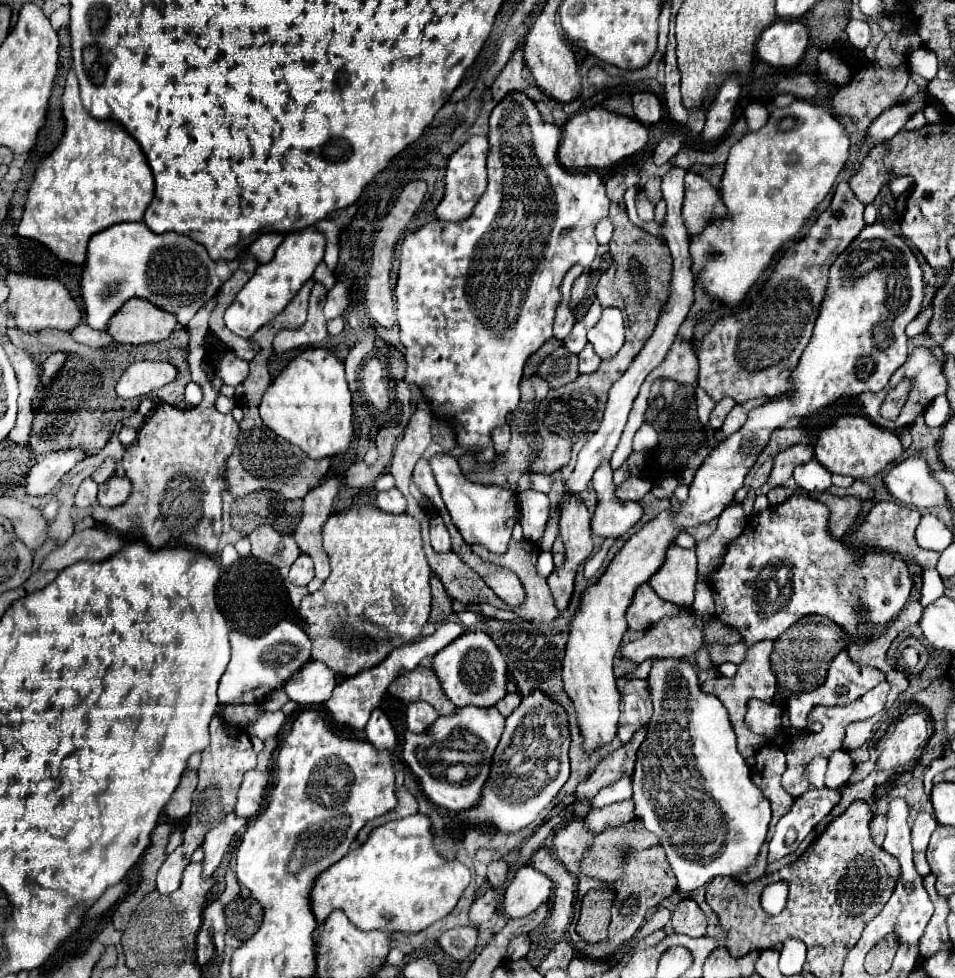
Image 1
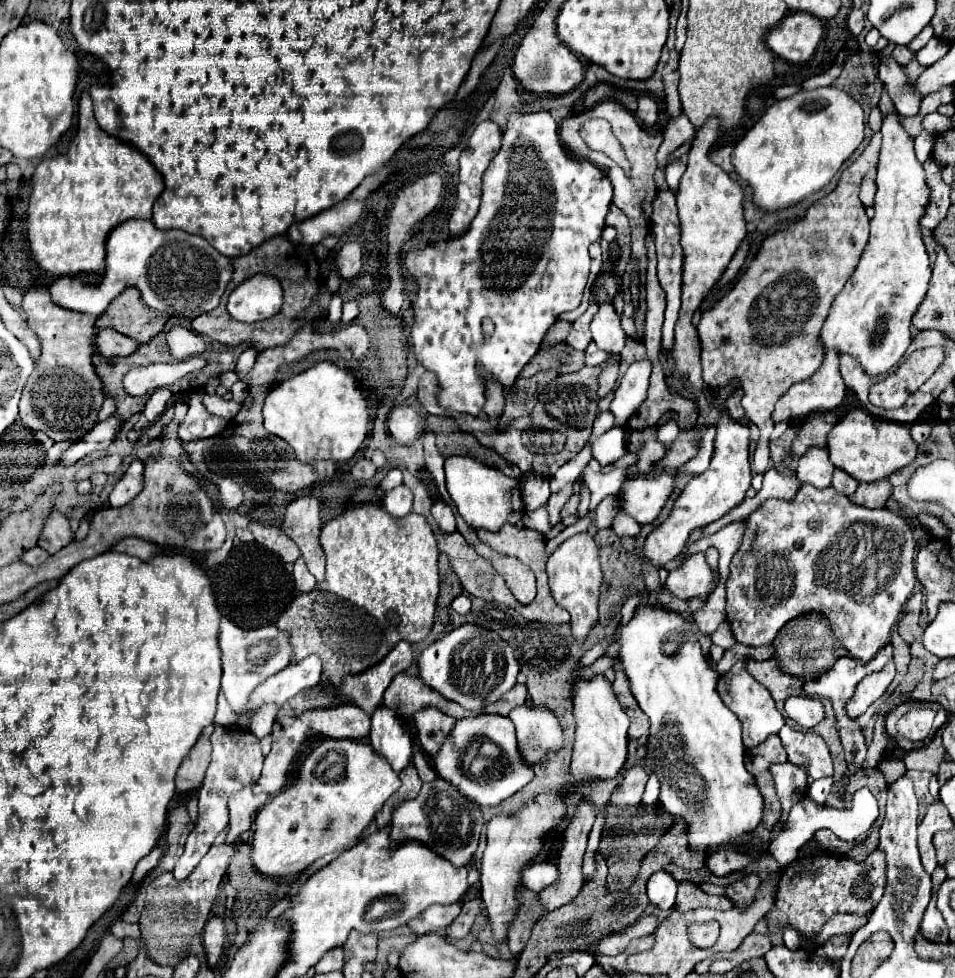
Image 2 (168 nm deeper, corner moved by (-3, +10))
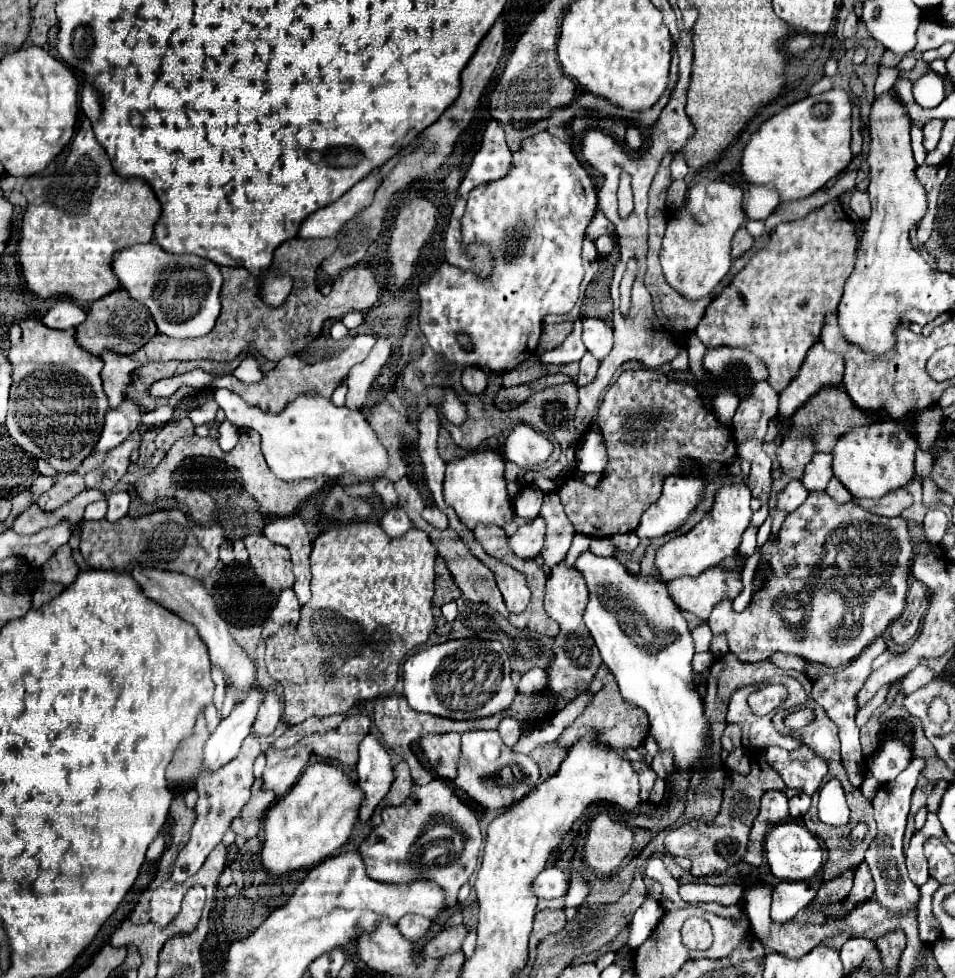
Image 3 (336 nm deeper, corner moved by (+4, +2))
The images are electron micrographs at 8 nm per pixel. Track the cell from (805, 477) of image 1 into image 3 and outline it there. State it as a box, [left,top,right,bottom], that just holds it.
[802,453,832,491]

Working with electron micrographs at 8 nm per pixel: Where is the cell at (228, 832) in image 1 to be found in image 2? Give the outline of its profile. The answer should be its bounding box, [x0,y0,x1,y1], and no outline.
[227,785,267,843]

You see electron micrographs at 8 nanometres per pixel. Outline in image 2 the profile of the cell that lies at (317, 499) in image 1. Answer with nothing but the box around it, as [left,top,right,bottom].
[283,495,325,581]

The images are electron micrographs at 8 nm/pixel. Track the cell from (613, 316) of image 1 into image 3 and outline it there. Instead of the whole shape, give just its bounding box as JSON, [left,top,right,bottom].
[582,317,612,361]

